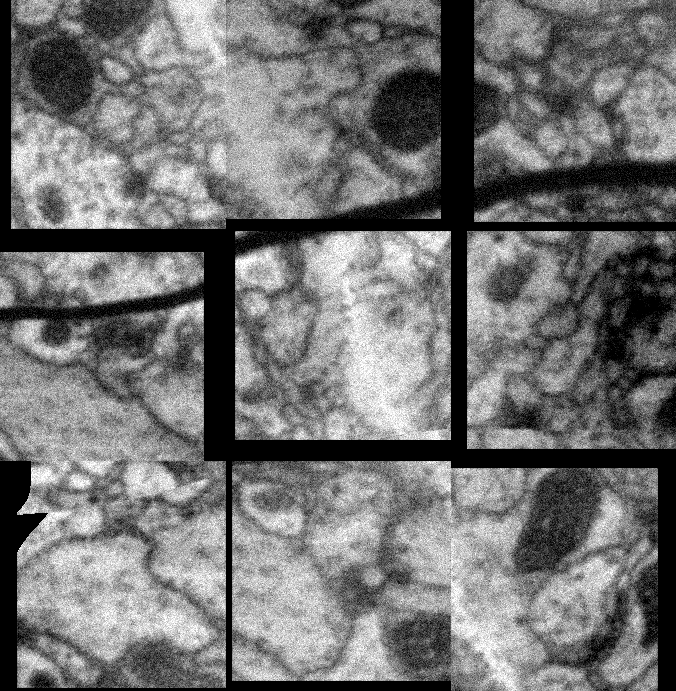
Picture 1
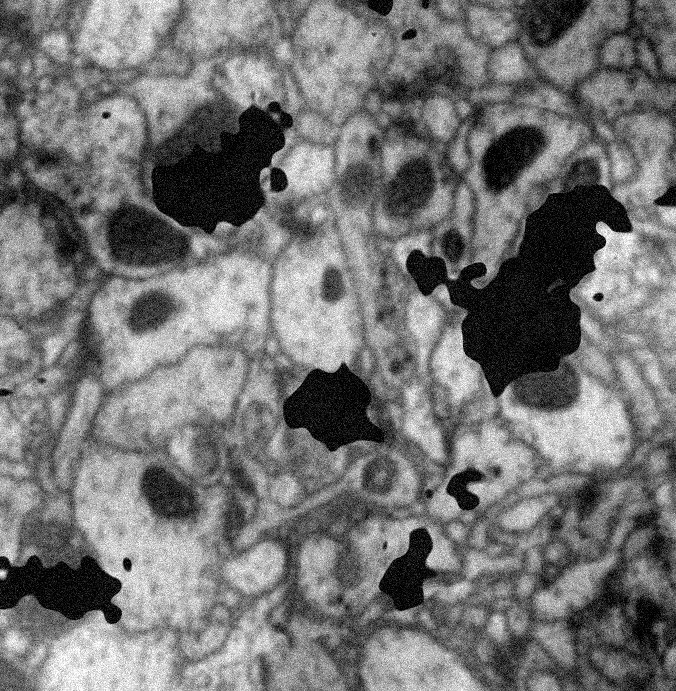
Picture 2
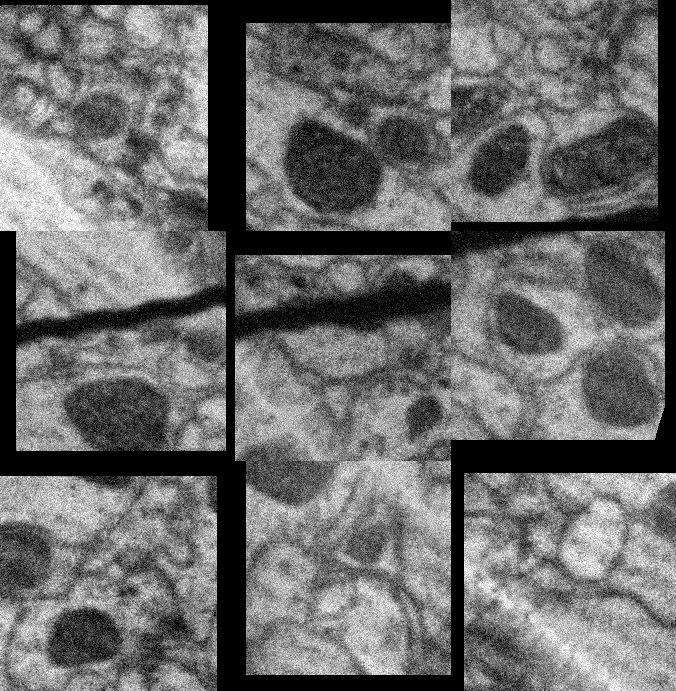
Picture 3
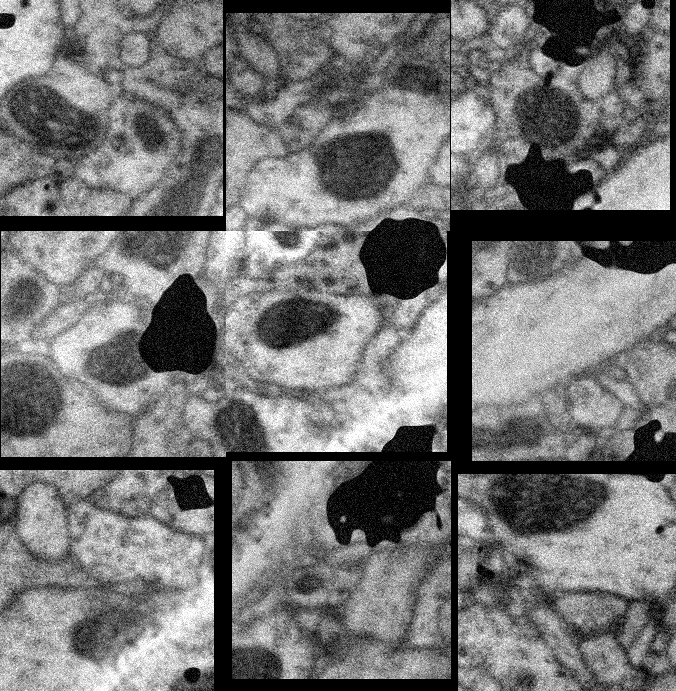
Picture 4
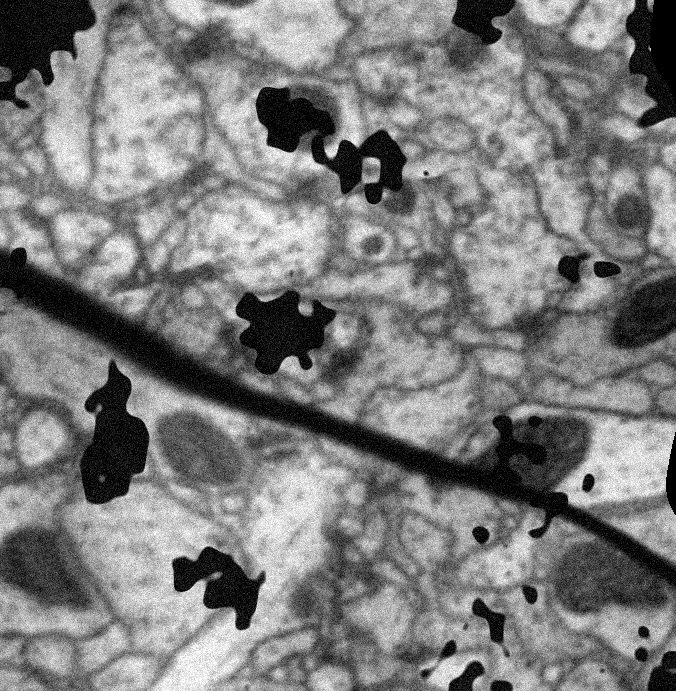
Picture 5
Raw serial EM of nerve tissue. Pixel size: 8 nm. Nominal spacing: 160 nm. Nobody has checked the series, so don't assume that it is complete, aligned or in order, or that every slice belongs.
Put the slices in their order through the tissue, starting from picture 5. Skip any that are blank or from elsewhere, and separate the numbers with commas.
5, 1, 2, 3, 4

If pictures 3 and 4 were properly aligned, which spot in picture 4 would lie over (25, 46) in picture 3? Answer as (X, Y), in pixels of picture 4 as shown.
(627, 57)

